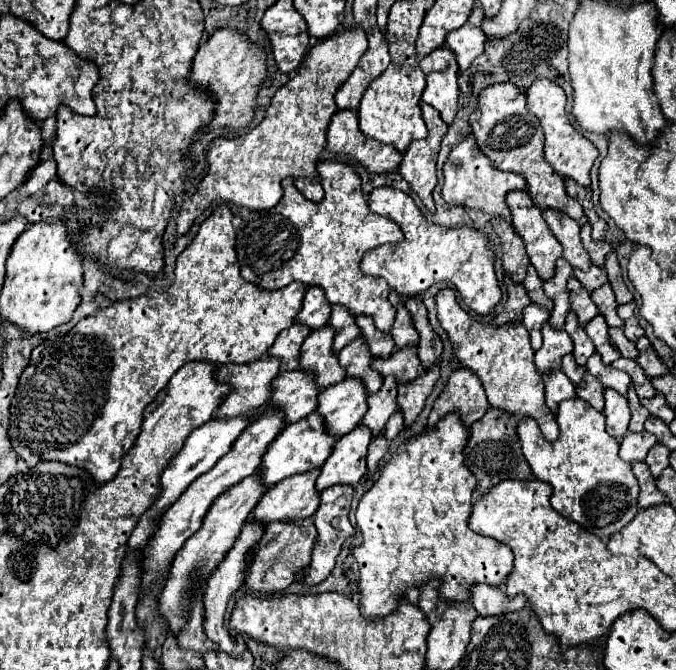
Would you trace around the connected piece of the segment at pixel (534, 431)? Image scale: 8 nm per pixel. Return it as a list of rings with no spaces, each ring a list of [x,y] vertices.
[[[570,398],[560,402],[556,420],[560,436],[554,442],[544,440],[534,418],[520,420],[518,436],[522,442],[522,454],[528,460],[532,474],[552,486],[552,508],[562,516],[580,522],[582,528],[606,542],[608,536],[622,530],[636,516],[640,492],[638,480],[632,466],[620,460],[620,442],[606,432],[604,416],[586,400]]]

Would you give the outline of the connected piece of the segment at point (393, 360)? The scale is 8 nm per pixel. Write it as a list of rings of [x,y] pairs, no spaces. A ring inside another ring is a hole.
[[[416,346],[398,348],[398,350],[392,352],[392,356],[376,358],[372,362],[374,370],[378,370],[382,376],[394,374],[398,382],[414,380],[416,374],[418,374],[418,366],[420,366],[420,358],[416,354]]]

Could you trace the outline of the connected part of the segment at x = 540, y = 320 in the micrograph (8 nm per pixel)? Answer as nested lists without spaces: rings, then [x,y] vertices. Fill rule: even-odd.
[[[530,304],[522,310],[522,322],[526,324],[526,328],[530,332],[530,344],[534,350],[538,350],[542,344],[540,330],[542,330],[542,324],[548,320],[548,316],[550,316],[550,312],[546,312],[546,308],[540,304]]]

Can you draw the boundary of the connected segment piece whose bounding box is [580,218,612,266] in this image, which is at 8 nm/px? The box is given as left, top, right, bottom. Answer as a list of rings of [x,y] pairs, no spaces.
[[[586,218],[580,220],[580,226],[582,226],[582,244],[584,244],[584,248],[588,250],[590,260],[596,262],[596,264],[600,264],[600,266],[604,266],[604,258],[606,258],[608,250],[612,250],[612,246],[610,246],[606,240],[594,242],[594,240],[590,238],[590,224],[588,224]]]

